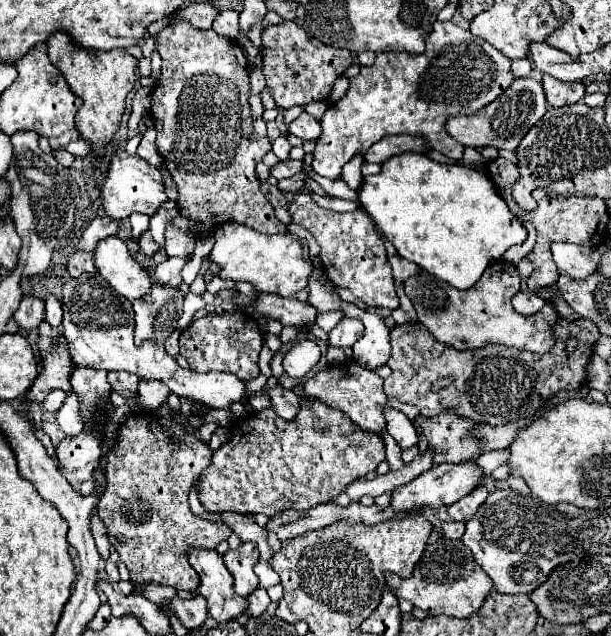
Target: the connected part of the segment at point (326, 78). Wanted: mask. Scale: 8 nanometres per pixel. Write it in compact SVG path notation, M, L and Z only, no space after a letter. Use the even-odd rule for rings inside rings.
M290 19L280 25L268 25L262 31L262 73L266 77L268 91L276 101L276 107L288 109L294 105L308 105L312 101L328 99L334 81L352 63L348 49L336 49L312 39L304 27Z

